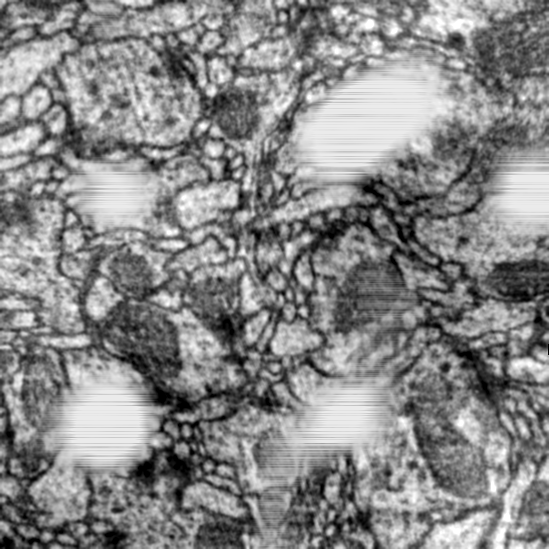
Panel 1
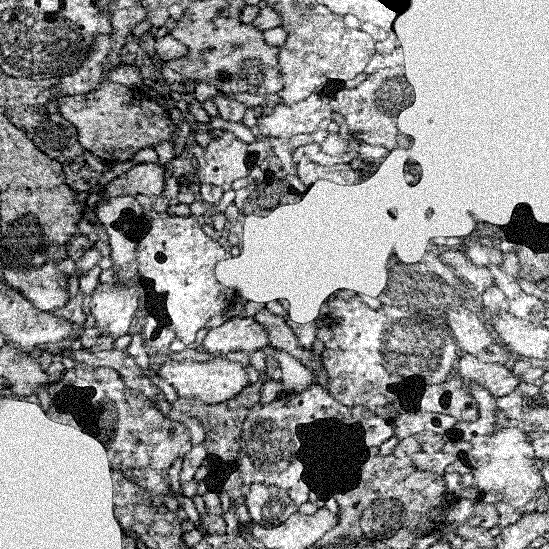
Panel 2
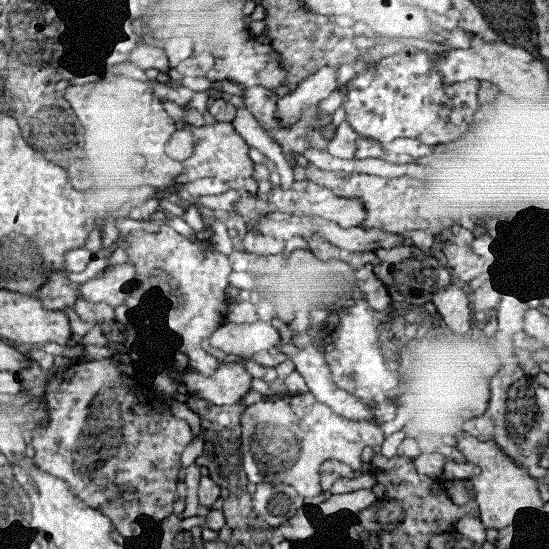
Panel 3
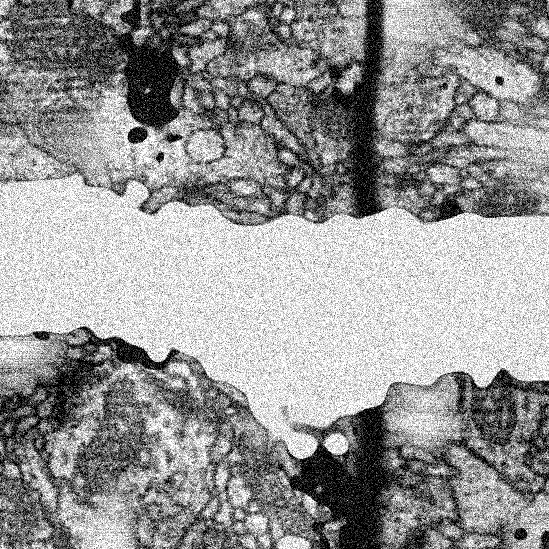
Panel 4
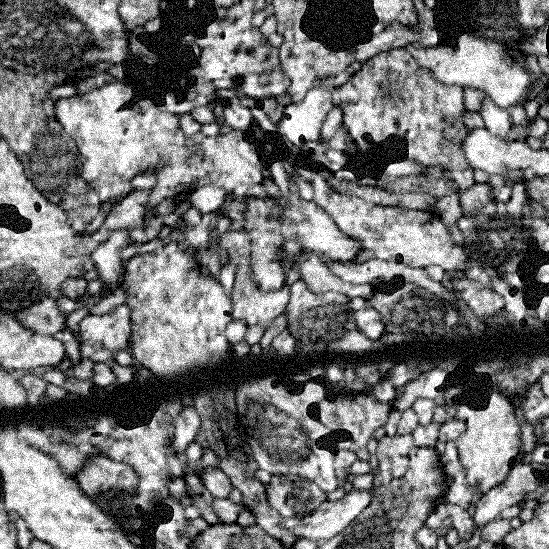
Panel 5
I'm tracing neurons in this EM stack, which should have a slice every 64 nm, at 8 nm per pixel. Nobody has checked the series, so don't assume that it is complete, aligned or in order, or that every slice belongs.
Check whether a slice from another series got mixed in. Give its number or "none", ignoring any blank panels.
none

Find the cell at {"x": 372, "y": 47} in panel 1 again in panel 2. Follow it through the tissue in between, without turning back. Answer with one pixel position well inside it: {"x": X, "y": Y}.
{"x": 166, "y": 49}

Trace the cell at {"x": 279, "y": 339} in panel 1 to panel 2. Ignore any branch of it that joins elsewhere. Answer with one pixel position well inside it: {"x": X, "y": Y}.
{"x": 241, "y": 335}

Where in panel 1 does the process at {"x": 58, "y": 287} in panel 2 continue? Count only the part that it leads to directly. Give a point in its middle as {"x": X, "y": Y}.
{"x": 461, "y": 298}

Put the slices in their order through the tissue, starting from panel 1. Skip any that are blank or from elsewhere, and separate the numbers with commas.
1, 4, 3, 5, 2

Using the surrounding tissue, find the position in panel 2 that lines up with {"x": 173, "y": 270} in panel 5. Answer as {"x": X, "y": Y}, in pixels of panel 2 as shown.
{"x": 184, "y": 240}

